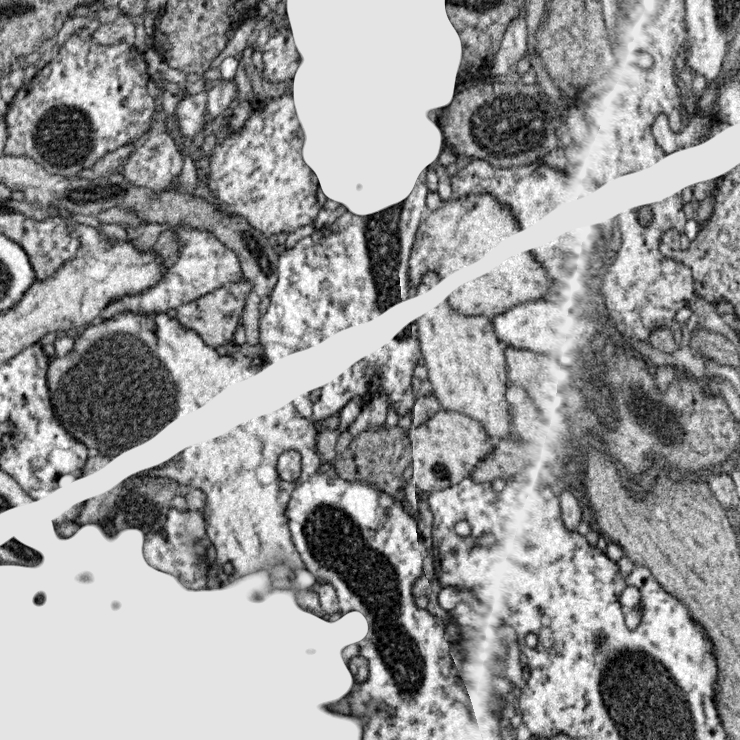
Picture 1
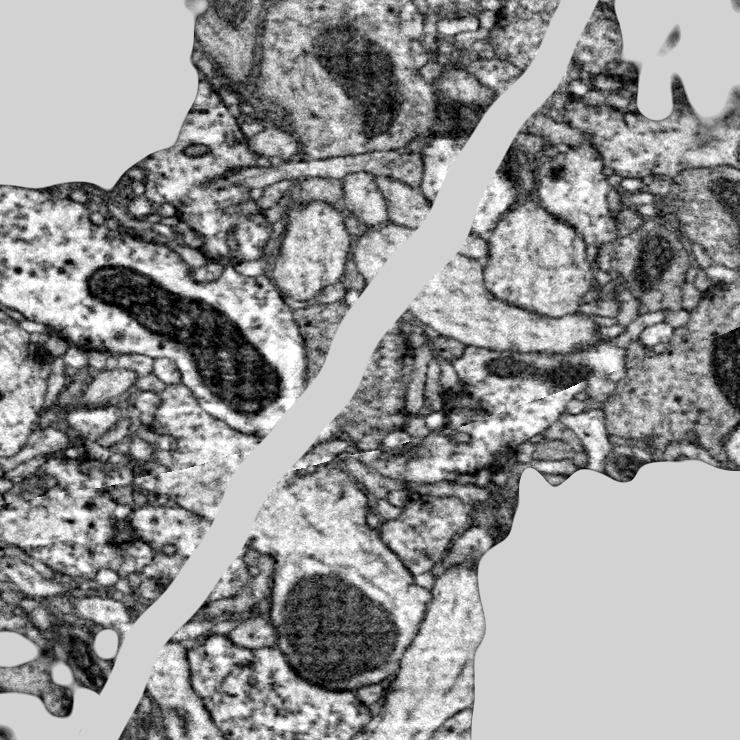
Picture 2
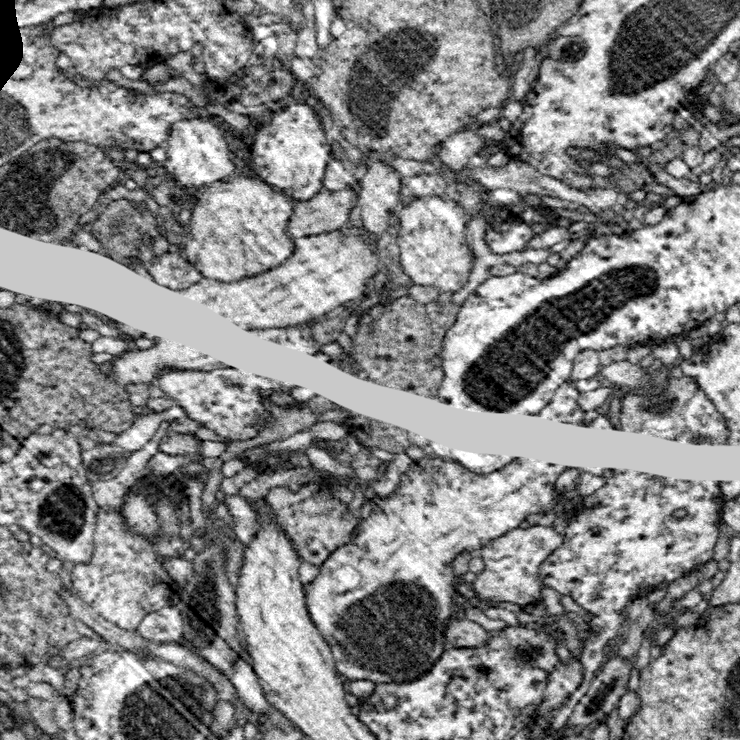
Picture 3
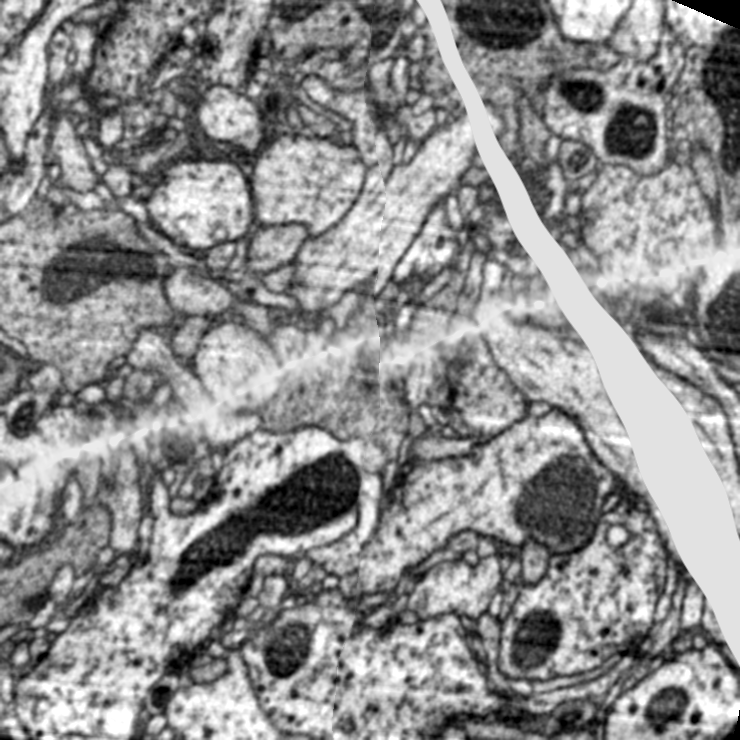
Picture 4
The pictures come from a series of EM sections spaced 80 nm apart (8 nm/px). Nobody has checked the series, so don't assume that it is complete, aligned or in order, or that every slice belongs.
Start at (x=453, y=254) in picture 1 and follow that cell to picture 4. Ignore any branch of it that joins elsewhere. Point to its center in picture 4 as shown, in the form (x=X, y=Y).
(x=306, y=180)

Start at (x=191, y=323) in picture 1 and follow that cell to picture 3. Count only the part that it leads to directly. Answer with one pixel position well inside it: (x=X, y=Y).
(x=317, y=522)

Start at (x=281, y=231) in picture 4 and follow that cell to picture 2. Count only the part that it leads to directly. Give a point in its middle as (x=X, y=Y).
(x=406, y=206)

